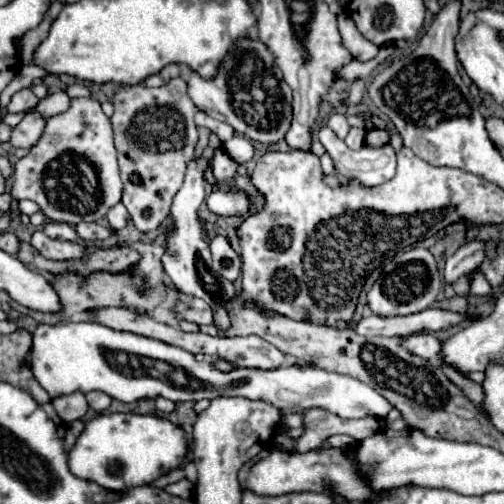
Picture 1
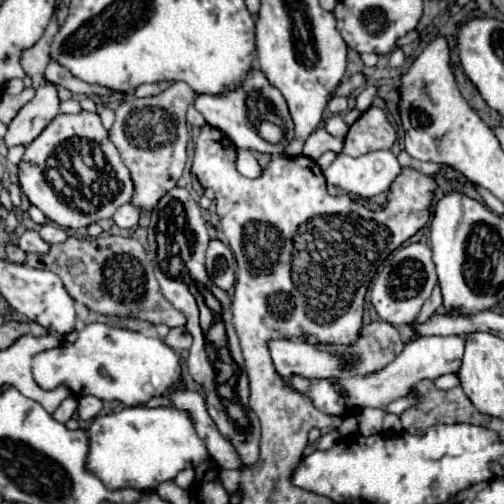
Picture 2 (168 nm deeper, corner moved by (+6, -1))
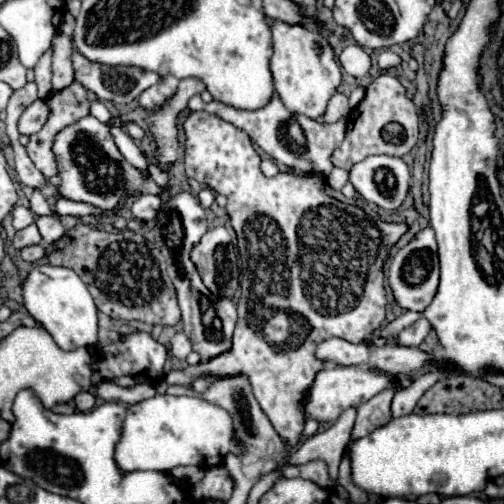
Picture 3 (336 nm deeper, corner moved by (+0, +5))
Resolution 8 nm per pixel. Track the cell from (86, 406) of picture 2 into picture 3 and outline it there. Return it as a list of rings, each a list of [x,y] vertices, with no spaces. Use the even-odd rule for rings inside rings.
[[[80,392],[80,394],[76,394],[76,398],[74,398],[74,404],[76,404],[76,408],[78,408],[80,412],[92,410],[92,408],[94,408],[94,402],[96,402],[96,396],[90,394],[90,392]]]

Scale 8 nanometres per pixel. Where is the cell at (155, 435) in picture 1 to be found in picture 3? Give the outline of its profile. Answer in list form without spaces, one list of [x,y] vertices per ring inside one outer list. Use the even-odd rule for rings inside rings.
[[[154,396],[128,406],[124,432],[116,446],[116,464],[122,472],[158,470],[170,472],[174,466],[220,466],[228,454],[244,454],[244,444],[234,436],[232,416],[200,396]]]

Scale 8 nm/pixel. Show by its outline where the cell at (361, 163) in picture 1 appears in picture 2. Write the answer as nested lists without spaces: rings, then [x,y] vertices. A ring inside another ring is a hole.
[[[378,150],[358,158],[338,154],[324,170],[324,178],[350,194],[368,198],[386,192],[398,172],[400,164],[396,156],[390,150]]]

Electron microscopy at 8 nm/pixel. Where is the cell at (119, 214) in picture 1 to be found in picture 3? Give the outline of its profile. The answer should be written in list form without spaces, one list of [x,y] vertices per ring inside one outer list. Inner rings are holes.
[[[142,194],[142,196],[138,196],[138,198],[132,202],[132,206],[130,206],[132,216],[138,218],[138,220],[144,220],[144,222],[154,220],[154,218],[158,216],[160,208],[162,208],[160,196],[152,196],[152,194]]]

